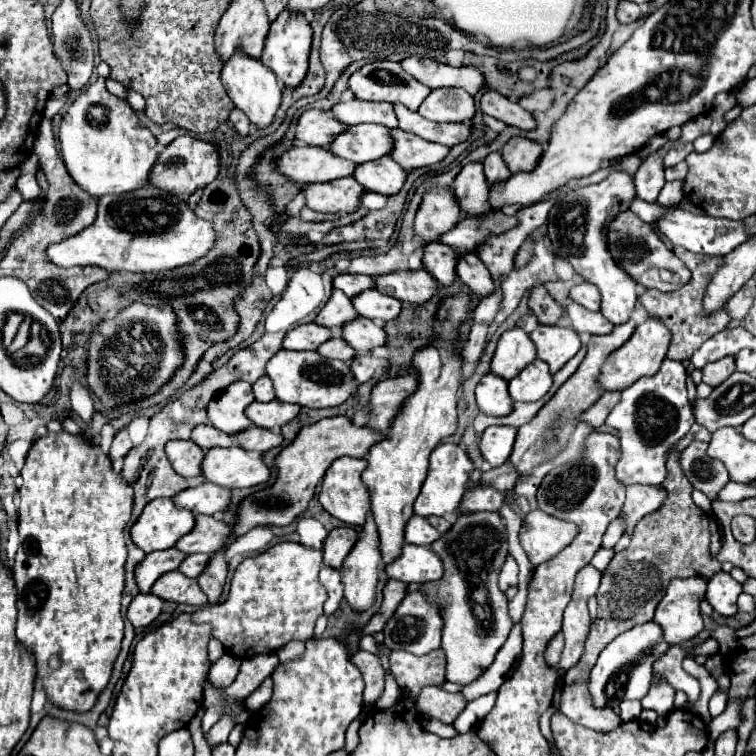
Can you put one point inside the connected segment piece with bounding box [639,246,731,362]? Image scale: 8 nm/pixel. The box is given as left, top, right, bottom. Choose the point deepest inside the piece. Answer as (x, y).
(680, 311)

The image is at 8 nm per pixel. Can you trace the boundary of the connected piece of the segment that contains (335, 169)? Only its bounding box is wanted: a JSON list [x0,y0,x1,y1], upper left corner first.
[277,146,357,184]

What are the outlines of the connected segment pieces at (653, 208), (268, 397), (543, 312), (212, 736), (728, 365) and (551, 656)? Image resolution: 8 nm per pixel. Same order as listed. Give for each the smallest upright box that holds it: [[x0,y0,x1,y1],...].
[[631,198,665,224],[253,376,275,402],[529,286,563,326],[207,716,235,748],[701,356,735,388],[544,632,563,668]]

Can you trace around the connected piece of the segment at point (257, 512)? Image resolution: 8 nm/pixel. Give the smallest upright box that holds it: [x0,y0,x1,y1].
[233,416,385,536]

